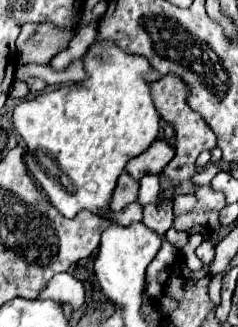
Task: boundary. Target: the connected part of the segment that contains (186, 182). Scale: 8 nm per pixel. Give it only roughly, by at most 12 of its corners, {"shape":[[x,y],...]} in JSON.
{"shape":[[178,78],[150,84],[158,114],[176,132],[176,156],[162,174],[194,190],[190,176],[216,134],[186,104]]}

